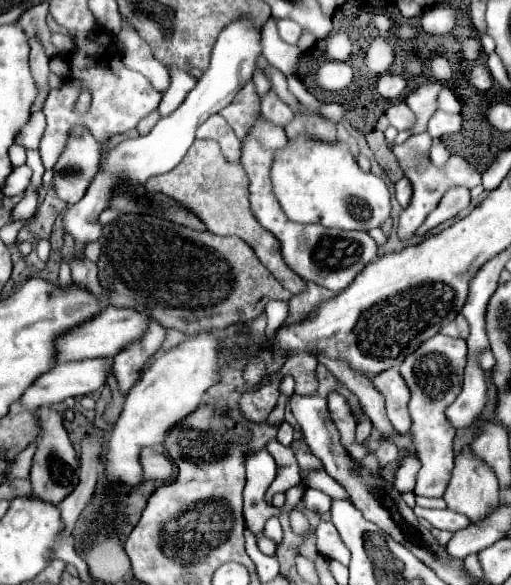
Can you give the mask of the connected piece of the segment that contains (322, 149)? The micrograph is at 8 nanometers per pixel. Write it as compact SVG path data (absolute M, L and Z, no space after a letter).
M306 135L288 139L286 147L278 149L274 155L270 179L282 211L296 223L368 231L382 227L392 211L390 191L384 179L364 173L350 147L342 141L328 143Z

